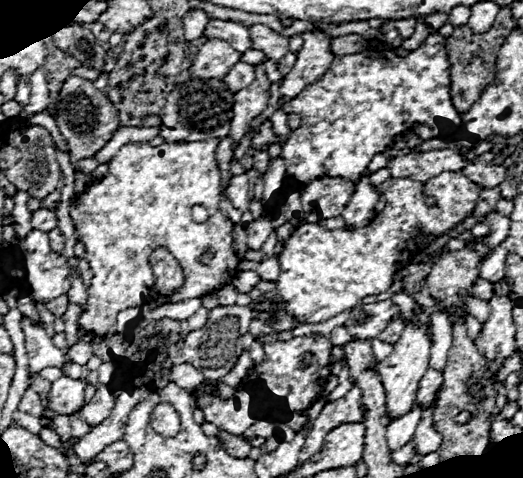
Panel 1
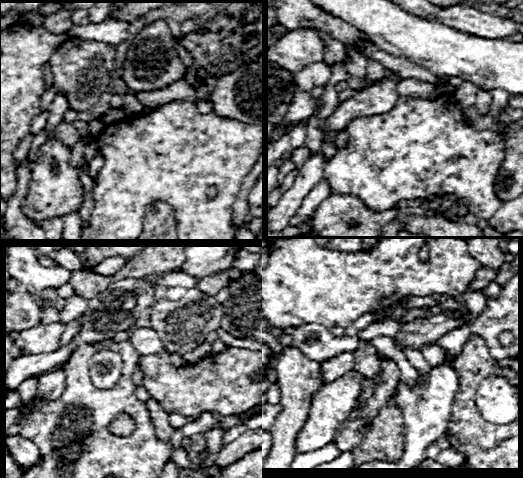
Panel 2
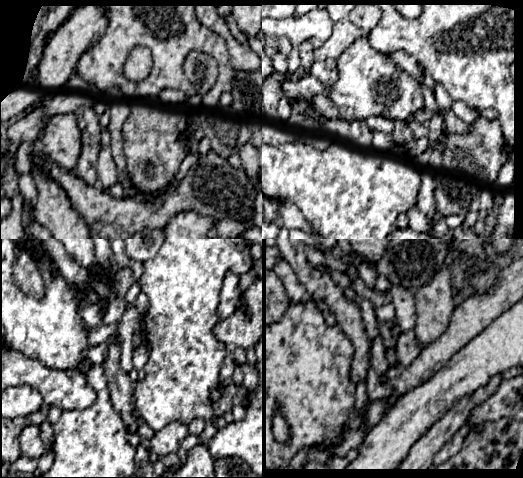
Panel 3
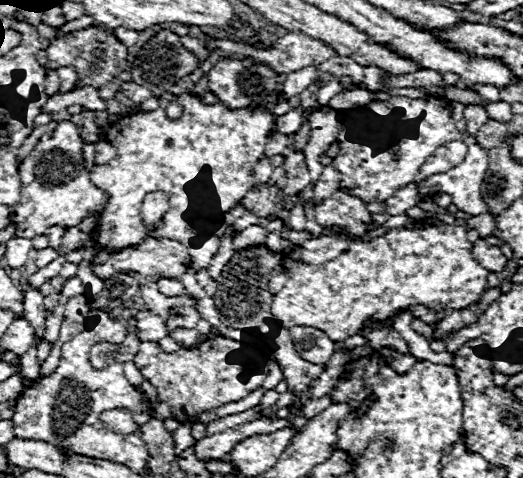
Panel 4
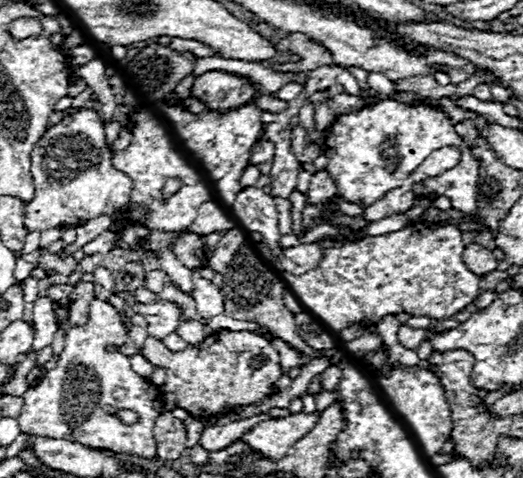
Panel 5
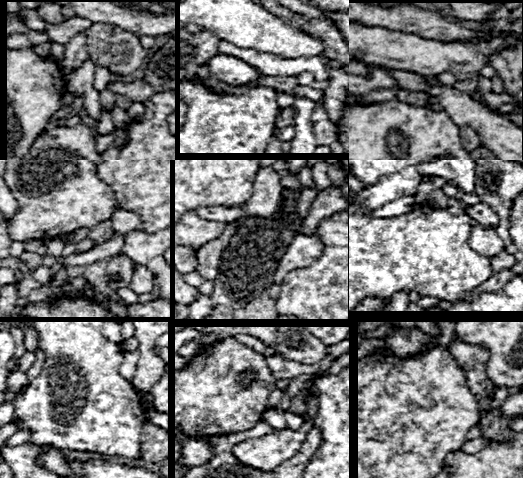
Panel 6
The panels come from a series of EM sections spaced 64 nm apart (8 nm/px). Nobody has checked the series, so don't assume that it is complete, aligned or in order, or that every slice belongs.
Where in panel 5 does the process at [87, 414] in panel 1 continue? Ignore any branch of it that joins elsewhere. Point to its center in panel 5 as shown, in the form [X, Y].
[17, 339]

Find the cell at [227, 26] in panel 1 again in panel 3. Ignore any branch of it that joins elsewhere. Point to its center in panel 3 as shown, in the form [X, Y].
[406, 348]

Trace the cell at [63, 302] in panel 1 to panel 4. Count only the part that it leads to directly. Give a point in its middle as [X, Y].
[56, 235]

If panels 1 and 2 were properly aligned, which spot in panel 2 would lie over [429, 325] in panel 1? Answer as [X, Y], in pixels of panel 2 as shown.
[375, 374]

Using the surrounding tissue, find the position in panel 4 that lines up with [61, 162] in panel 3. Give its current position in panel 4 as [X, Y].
[274, 453]

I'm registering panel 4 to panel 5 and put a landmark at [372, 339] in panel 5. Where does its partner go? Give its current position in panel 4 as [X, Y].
[386, 328]

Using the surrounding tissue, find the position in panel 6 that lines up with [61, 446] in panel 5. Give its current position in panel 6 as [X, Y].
[49, 453]

